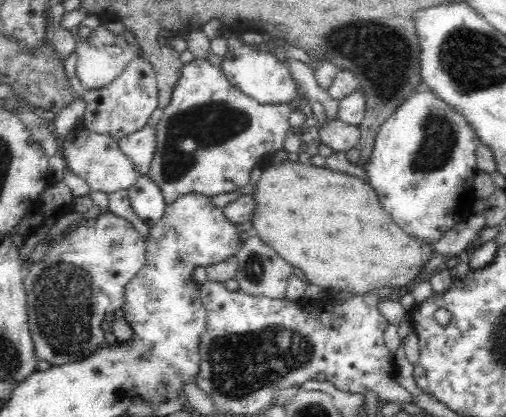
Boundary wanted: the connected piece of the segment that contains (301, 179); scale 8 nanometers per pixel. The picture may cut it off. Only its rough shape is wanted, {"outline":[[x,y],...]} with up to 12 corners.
{"outline":[[286,159],[251,233],[326,292],[404,287],[433,246],[370,183]]}

